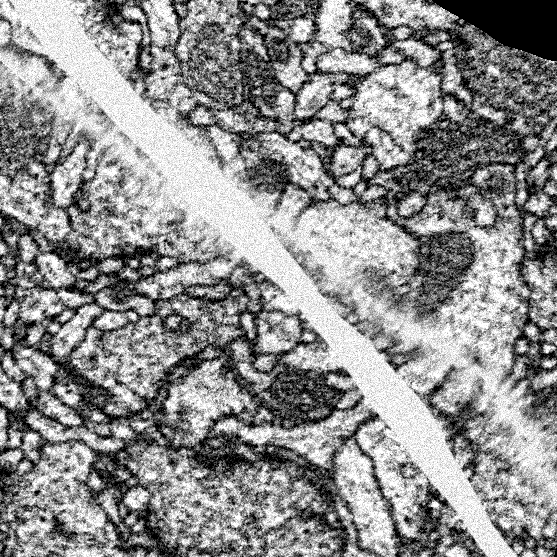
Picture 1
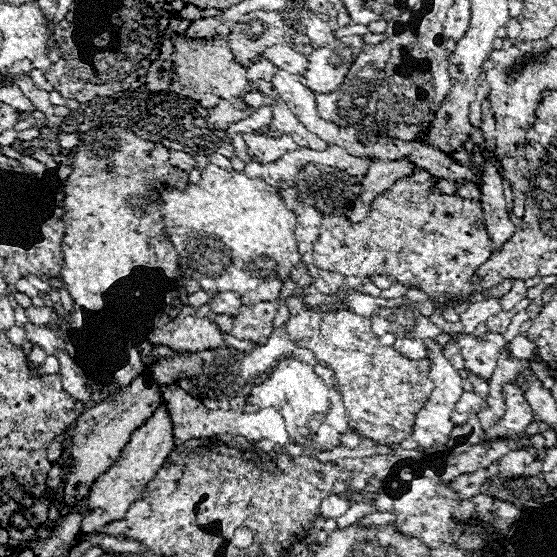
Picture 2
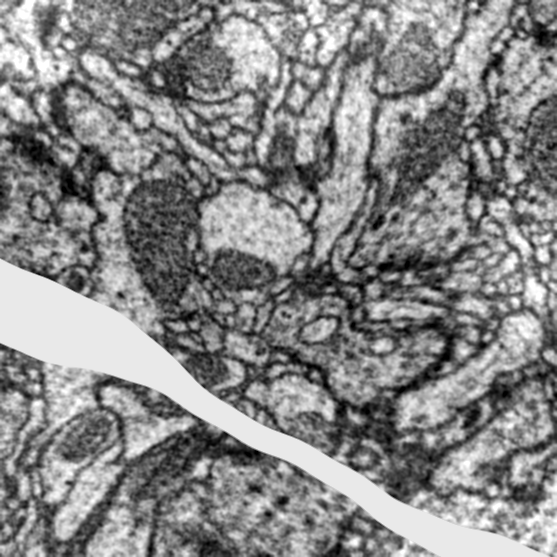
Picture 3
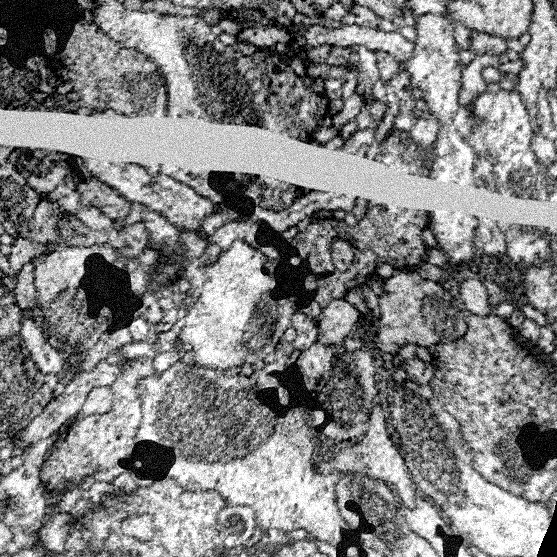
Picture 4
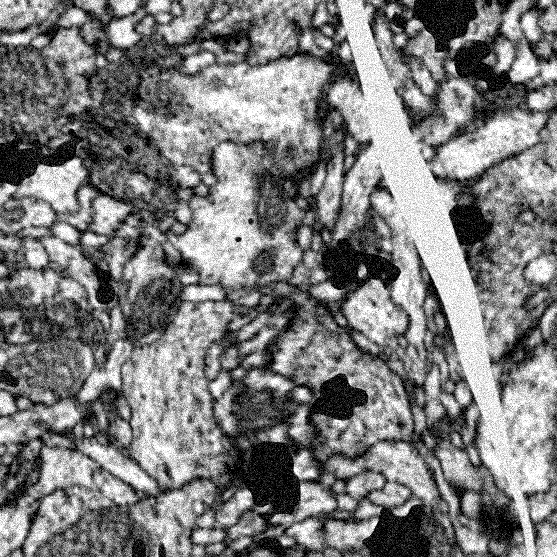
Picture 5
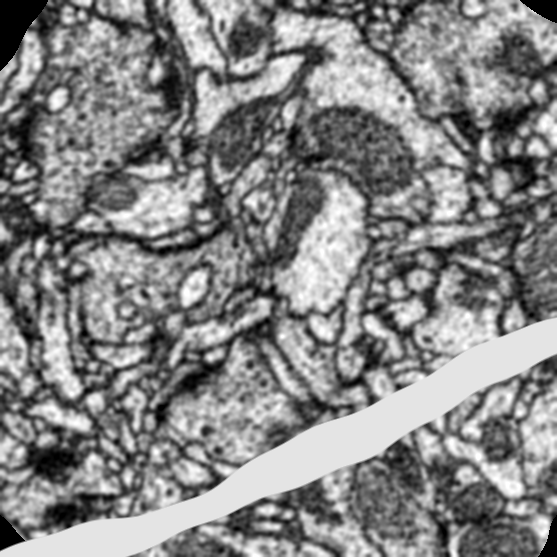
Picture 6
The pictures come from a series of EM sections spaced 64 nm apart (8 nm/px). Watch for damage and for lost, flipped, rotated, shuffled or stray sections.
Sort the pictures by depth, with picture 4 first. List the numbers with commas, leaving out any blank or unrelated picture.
4, 3, 6, 1, 2, 5

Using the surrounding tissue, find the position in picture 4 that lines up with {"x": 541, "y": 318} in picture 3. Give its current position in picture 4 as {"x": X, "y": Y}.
{"x": 425, "y": 52}

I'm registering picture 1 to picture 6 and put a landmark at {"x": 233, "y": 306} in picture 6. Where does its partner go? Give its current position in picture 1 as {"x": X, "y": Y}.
{"x": 199, "y": 287}

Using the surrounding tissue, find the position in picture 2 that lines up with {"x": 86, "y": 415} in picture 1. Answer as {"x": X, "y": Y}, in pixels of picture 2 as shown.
{"x": 406, "y": 445}

